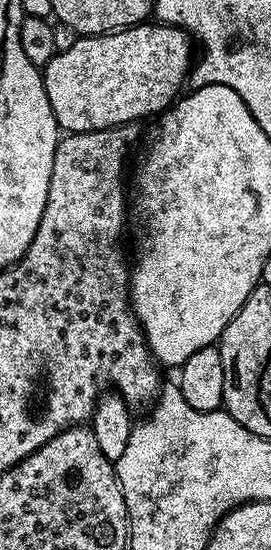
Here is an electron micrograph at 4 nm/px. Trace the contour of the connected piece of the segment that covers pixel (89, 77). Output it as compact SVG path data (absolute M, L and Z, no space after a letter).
M145 23L101 37L77 36L74 47L57 51L42 72L57 125L65 134L89 133L163 113L177 100L193 64L194 42L184 30Z

